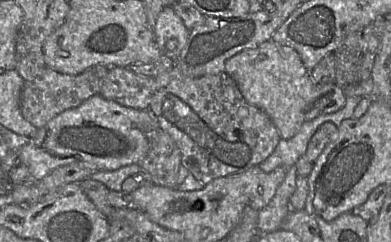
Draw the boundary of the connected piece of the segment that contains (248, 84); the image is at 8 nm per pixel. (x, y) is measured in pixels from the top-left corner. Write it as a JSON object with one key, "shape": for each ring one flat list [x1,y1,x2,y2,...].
{"shape":[[269,40,257,48,246,49,229,58,225,71,237,84,244,99,264,111,282,139,292,138,302,124,321,115,331,114,346,104,343,88,333,84,315,84,300,55,291,47]]}

